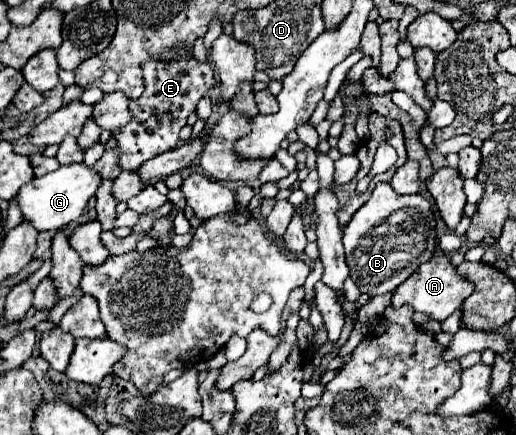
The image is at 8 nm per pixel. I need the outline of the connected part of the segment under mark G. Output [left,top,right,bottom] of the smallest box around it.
[16,162,102,230]

